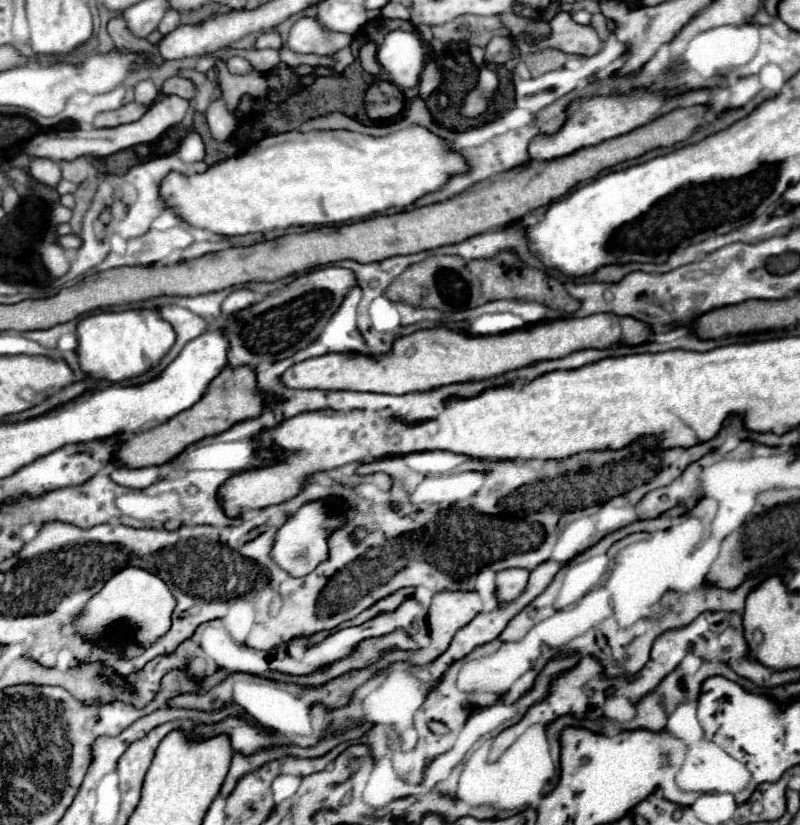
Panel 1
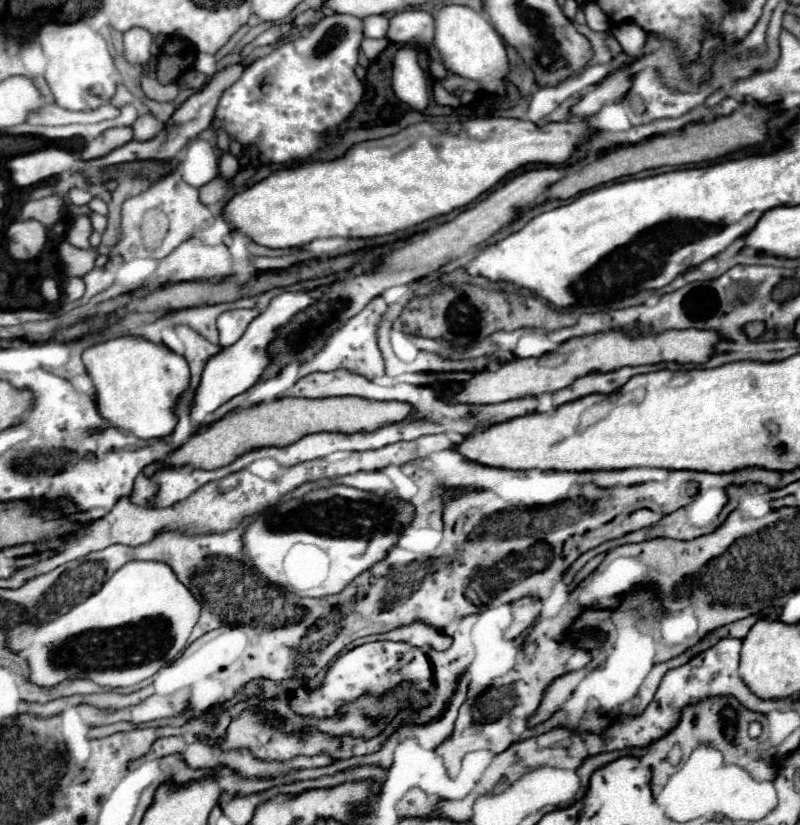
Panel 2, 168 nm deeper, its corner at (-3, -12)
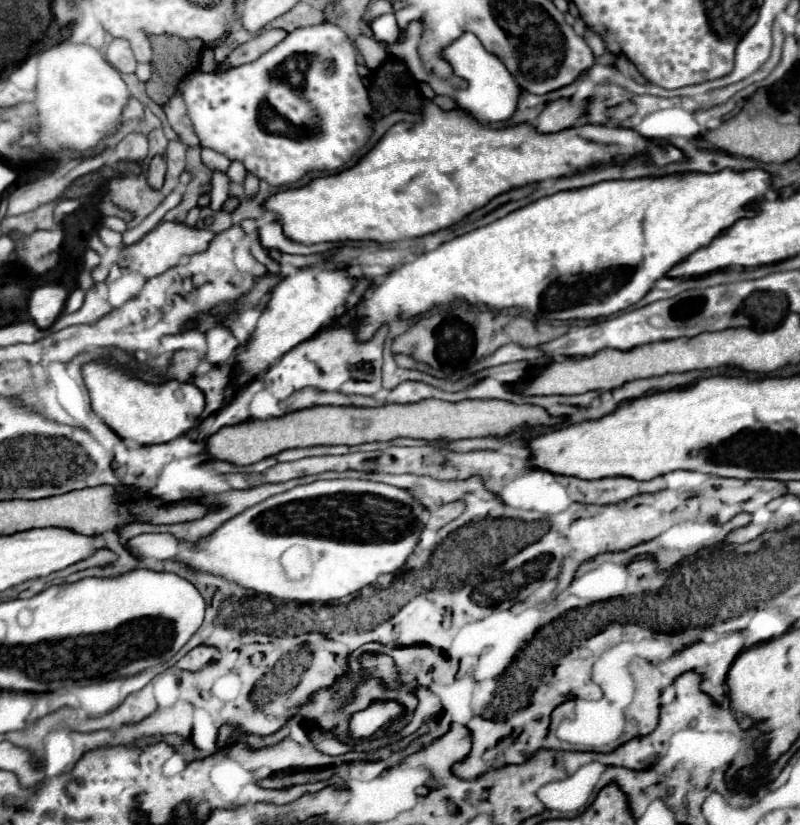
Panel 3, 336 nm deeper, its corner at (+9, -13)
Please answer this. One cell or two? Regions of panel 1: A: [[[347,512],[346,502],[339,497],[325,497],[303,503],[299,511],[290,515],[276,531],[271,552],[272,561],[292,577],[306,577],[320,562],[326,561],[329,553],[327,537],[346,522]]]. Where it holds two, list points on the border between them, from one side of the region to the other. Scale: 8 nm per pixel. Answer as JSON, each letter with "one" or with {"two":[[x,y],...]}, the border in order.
{"A":"one"}

